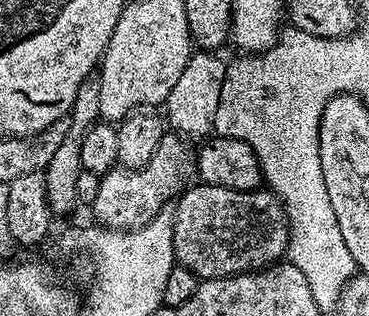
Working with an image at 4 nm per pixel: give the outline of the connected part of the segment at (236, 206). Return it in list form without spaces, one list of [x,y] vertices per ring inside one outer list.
[[[204,183],[196,184],[190,184],[175,201],[175,208],[173,209],[173,259],[176,264],[183,266],[187,271],[191,271],[201,281],[210,281],[216,277],[236,277],[239,273],[251,273],[258,269],[264,269],[270,265],[278,264],[285,257],[285,249],[289,246],[289,227],[276,196],[268,188],[258,187],[246,191]]]

